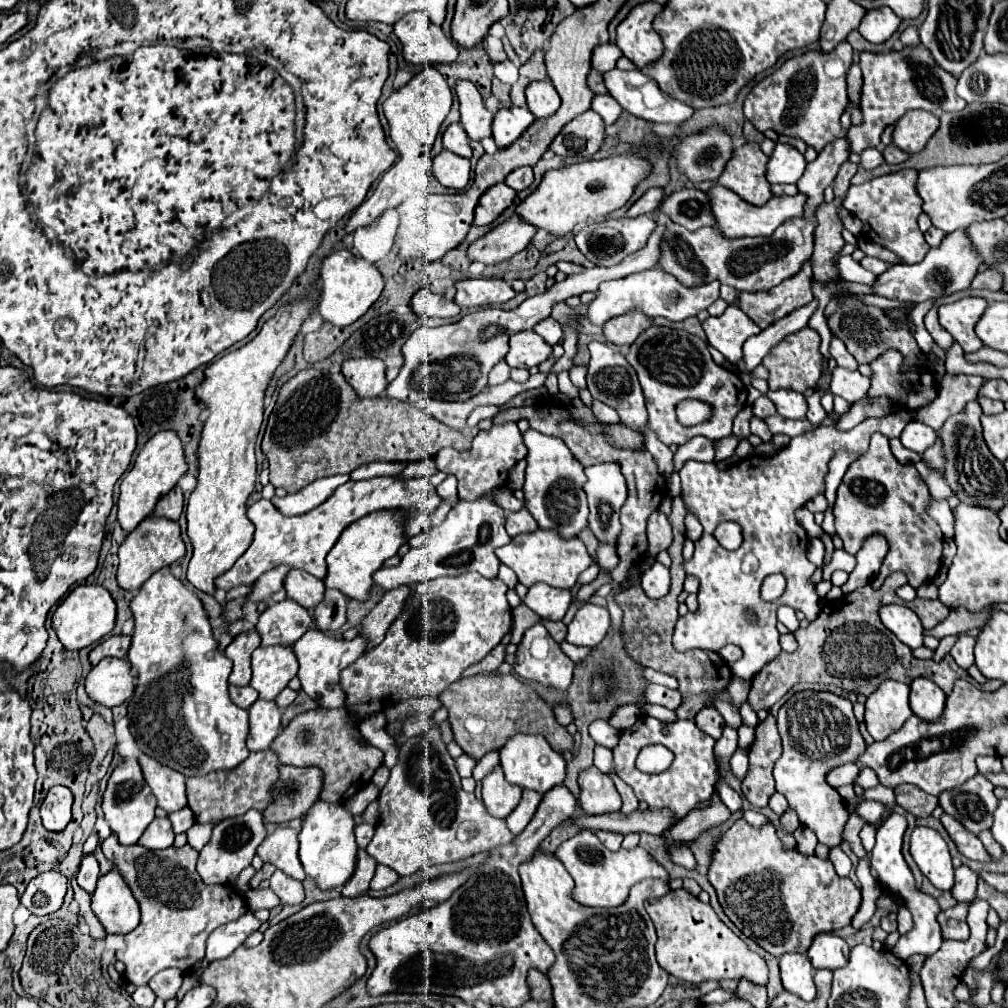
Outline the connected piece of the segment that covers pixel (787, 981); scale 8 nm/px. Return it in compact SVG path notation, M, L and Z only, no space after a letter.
M783 954L779 958L779 968L781 968L781 982L787 992L793 992L807 1002L815 998L815 984L813 984L815 968L811 966L805 954Z

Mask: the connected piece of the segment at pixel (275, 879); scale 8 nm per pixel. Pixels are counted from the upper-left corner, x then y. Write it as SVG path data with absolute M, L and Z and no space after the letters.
M275 870L275 874L271 876L271 890L281 898L283 904L301 904L303 898L305 898L305 892L303 892L303 884L293 880L291 876L287 876L285 872L281 870Z

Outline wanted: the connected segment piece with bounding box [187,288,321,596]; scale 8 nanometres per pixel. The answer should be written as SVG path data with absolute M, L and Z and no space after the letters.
M317 288L315 296L307 294L281 304L275 318L267 320L249 344L209 364L203 382L195 388L195 398L205 404L209 416L197 448L199 482L187 502L187 536L193 544L187 580L211 596L215 594L215 578L227 572L253 540L253 524L245 510L257 482L255 440L263 422L263 398L275 370L291 350L301 324L311 316L319 296L321 290Z

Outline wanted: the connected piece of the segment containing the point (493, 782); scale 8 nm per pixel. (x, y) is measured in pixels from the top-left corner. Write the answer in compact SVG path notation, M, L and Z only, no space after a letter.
M495 766L483 778L483 804L487 806L489 814L497 818L505 818L521 800L521 788L513 786L505 780L501 766Z

